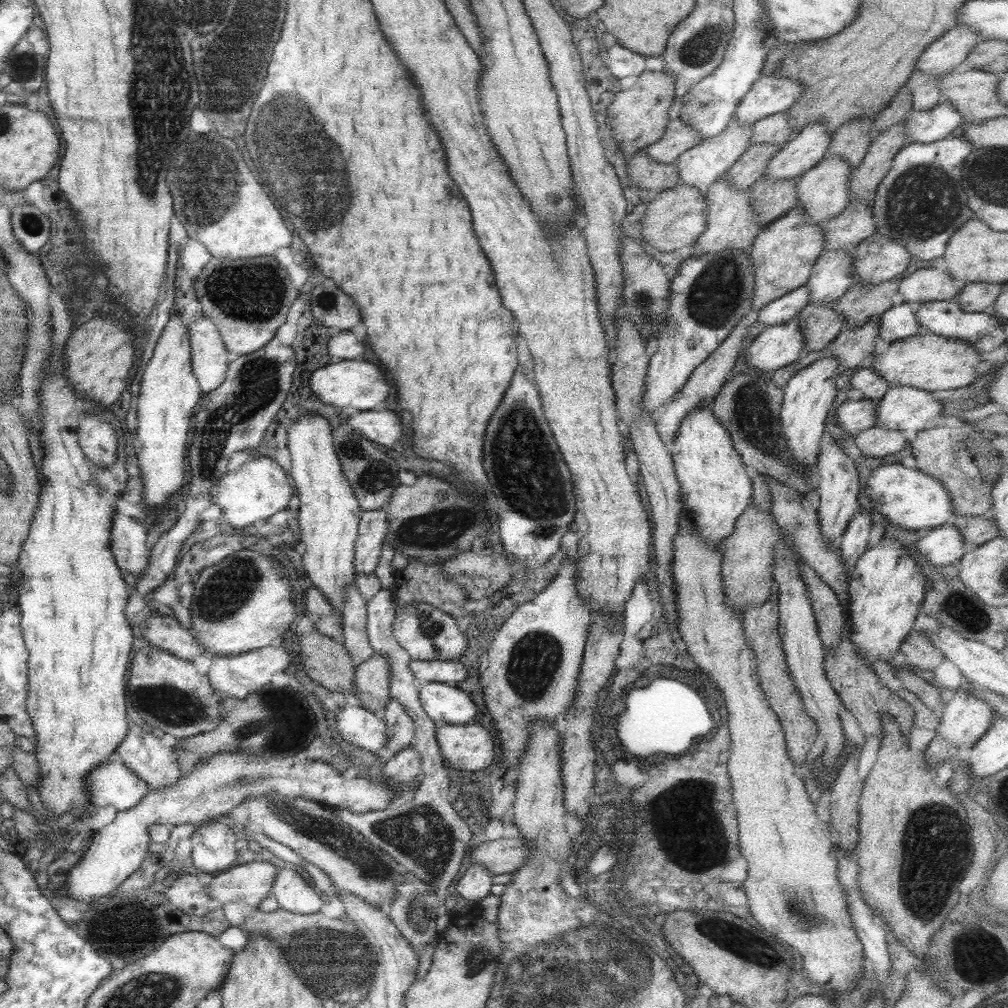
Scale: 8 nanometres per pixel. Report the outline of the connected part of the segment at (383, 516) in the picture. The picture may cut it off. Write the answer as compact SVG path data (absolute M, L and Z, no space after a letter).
M382 507L360 511L355 544L353 545L353 568L355 573L373 574L377 566L381 544L387 532L387 513Z

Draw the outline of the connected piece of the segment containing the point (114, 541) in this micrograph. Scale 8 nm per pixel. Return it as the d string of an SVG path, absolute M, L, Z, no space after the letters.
M113 512L109 532L109 548L117 567L133 576L139 576L147 566L148 549L145 546L148 528L137 520Z

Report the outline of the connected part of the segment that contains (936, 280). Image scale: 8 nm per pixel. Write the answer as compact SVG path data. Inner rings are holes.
M923 268L915 270L912 274L909 274L906 278L899 278L898 290L899 294L903 295L905 303L927 303L930 301L950 300L960 292L955 286L955 282L948 276L946 271L937 271L936 269Z

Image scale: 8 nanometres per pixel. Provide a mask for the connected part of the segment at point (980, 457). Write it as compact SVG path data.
M960 420L959 427L937 426L911 434L911 454L915 468L937 479L951 499L951 514L987 515L991 509L991 489L997 482L1000 454L989 445L989 435Z

